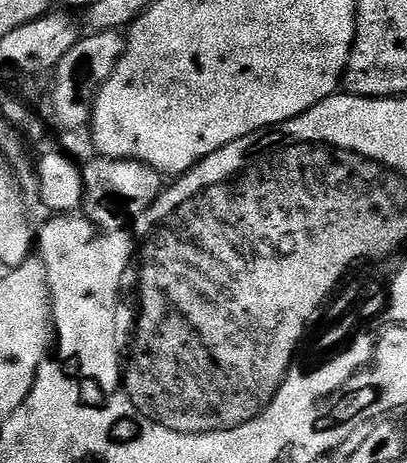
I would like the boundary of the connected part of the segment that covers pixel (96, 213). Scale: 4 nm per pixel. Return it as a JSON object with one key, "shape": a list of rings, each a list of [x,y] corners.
{"shape":[[[94,157],[82,164],[83,205],[82,214],[100,232],[121,231],[131,226],[153,201],[165,190],[165,179],[147,163],[135,159],[108,159]]]}

